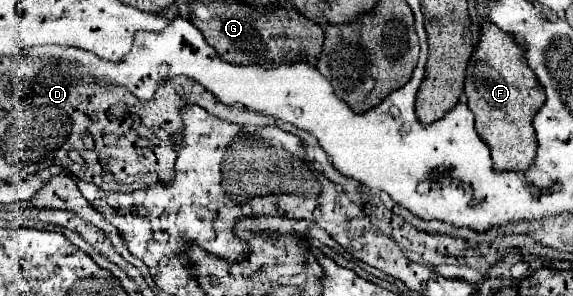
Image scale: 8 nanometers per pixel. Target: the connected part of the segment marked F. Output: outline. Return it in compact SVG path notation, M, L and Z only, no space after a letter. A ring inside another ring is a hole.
M484 22L480 30L480 40L466 66L464 92L468 96L468 108L476 116L476 130L492 150L494 168L526 170L534 162L536 152L532 118L542 108L546 94L528 66L522 46L494 22Z

